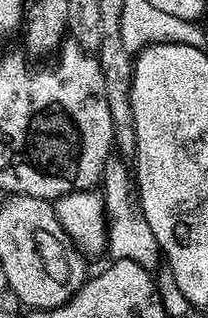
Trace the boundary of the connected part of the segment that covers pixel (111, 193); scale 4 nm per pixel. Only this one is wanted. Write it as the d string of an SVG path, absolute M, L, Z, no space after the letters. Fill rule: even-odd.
M113 153L108 157L103 175L100 180L104 199L105 221L108 224L107 254L113 260L130 259L139 266L146 267L148 272L157 270L162 263L162 254L157 239L140 212L135 196L131 170L128 169L119 154ZM104 187L104 189L103 189Z

